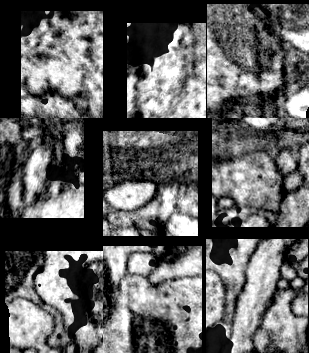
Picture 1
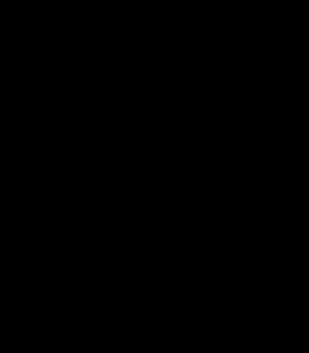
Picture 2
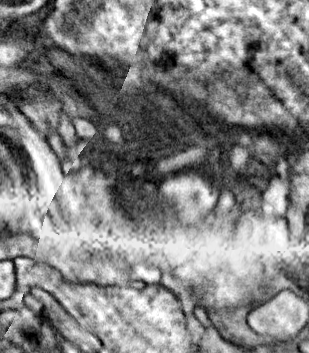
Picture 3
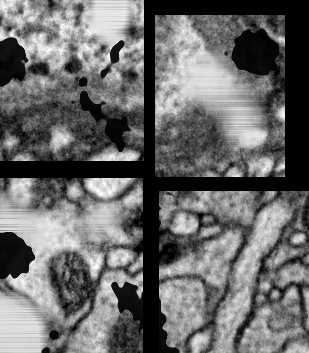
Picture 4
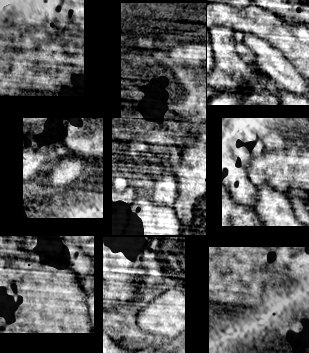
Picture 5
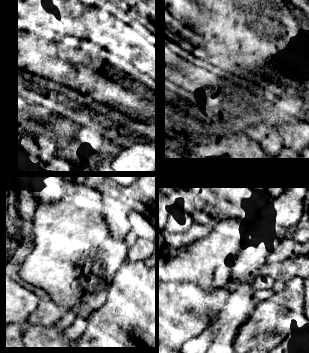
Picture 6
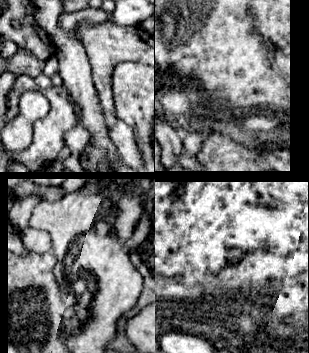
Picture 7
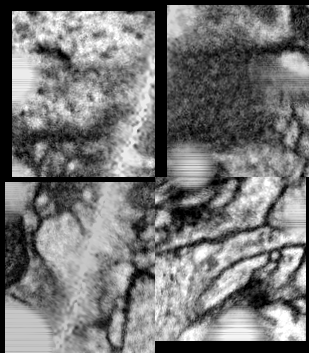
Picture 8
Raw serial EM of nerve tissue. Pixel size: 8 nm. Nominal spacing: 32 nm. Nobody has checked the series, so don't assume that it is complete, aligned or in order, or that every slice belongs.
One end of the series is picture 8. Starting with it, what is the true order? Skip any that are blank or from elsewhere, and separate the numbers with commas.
8, 5, 3, 6, 4, 1, 7

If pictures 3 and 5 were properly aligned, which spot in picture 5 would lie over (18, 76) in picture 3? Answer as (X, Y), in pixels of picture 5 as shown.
(30, 191)

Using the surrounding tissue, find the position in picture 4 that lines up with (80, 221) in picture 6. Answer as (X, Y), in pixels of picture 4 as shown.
(55, 229)

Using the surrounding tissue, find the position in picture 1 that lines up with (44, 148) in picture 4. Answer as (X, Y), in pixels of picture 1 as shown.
(62, 143)

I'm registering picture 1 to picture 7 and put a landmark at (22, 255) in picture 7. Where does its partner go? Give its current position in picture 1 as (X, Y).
(155, 282)

